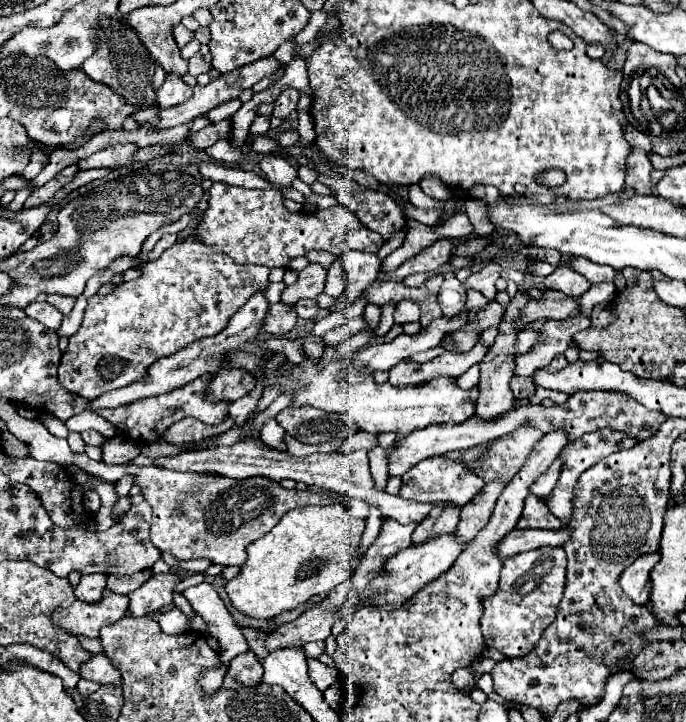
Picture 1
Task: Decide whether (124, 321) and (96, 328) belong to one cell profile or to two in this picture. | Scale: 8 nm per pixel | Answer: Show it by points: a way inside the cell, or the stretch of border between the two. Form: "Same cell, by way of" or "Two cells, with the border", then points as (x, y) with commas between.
Same cell, by way of (110, 326)

